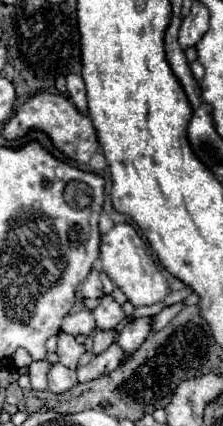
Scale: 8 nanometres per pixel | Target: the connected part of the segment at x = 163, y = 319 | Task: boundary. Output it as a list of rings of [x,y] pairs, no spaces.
[[[174,304],[174,306],[164,308],[164,310],[156,316],[156,322],[154,322],[154,326],[152,326],[152,332],[160,332],[180,310],[182,310],[182,304]]]

